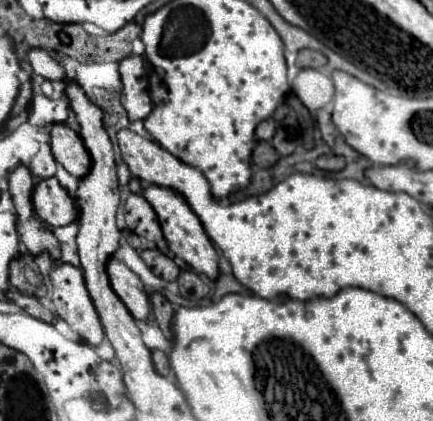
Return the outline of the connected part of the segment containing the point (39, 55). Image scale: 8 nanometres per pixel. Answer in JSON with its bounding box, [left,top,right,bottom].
[29,50,67,82]

